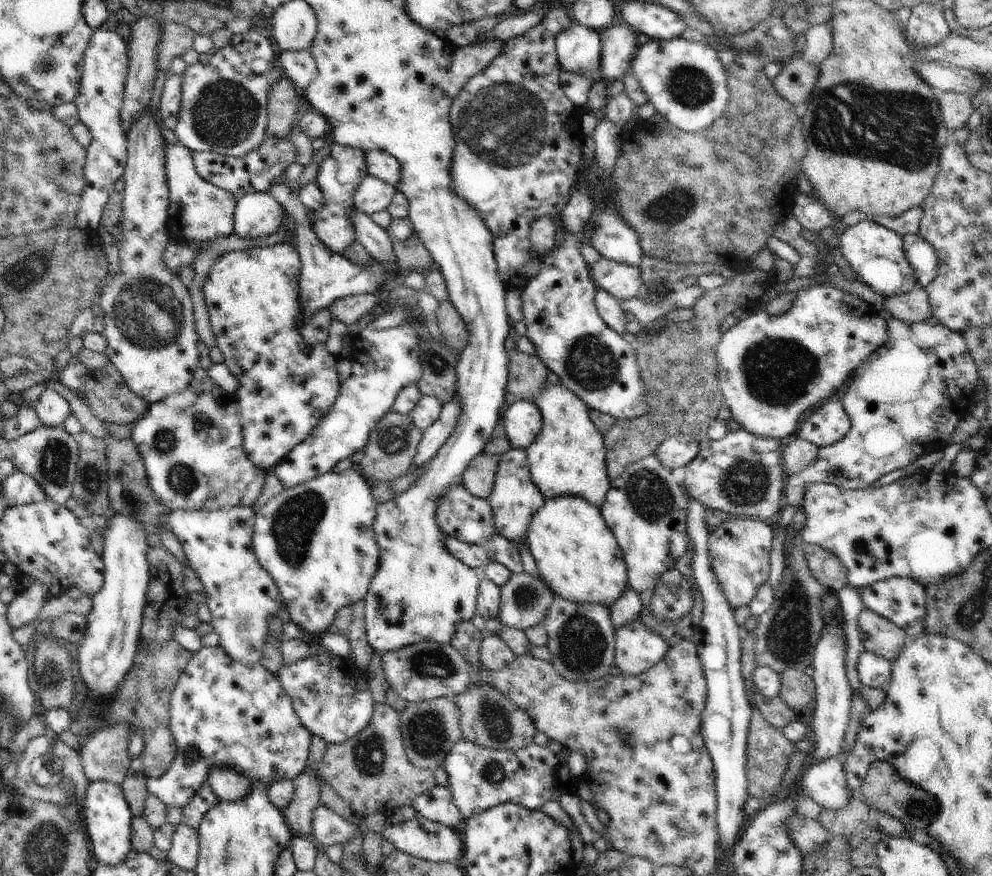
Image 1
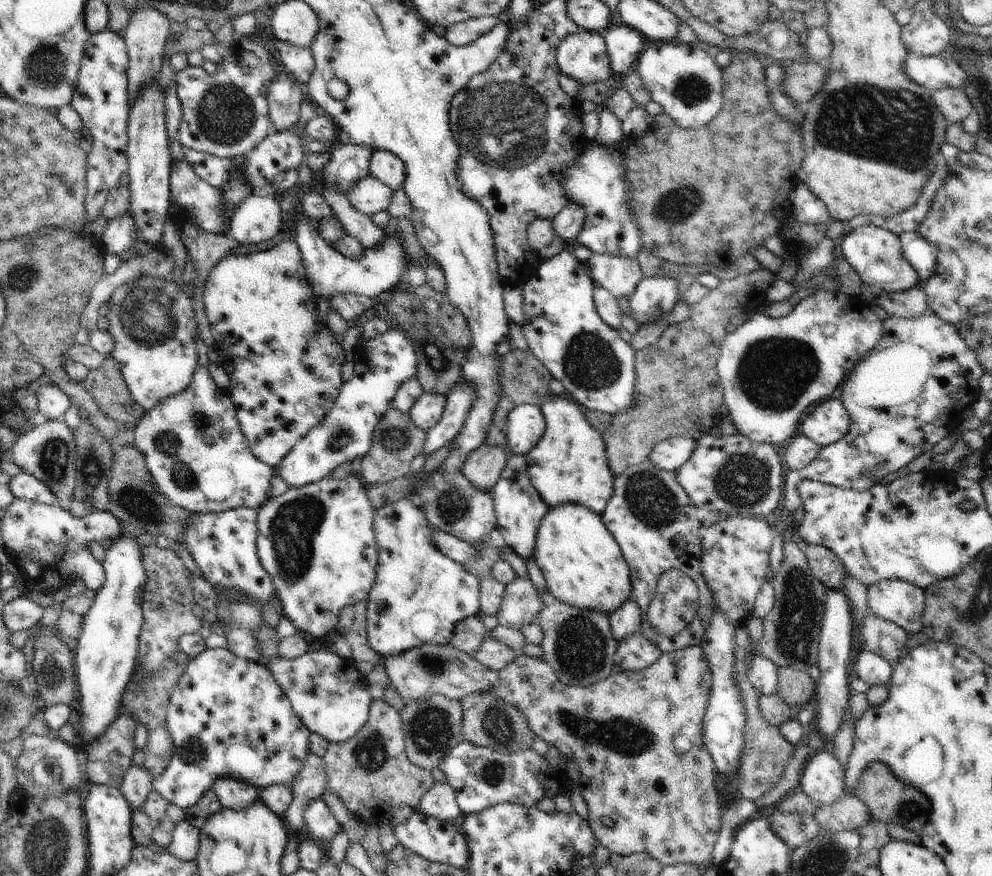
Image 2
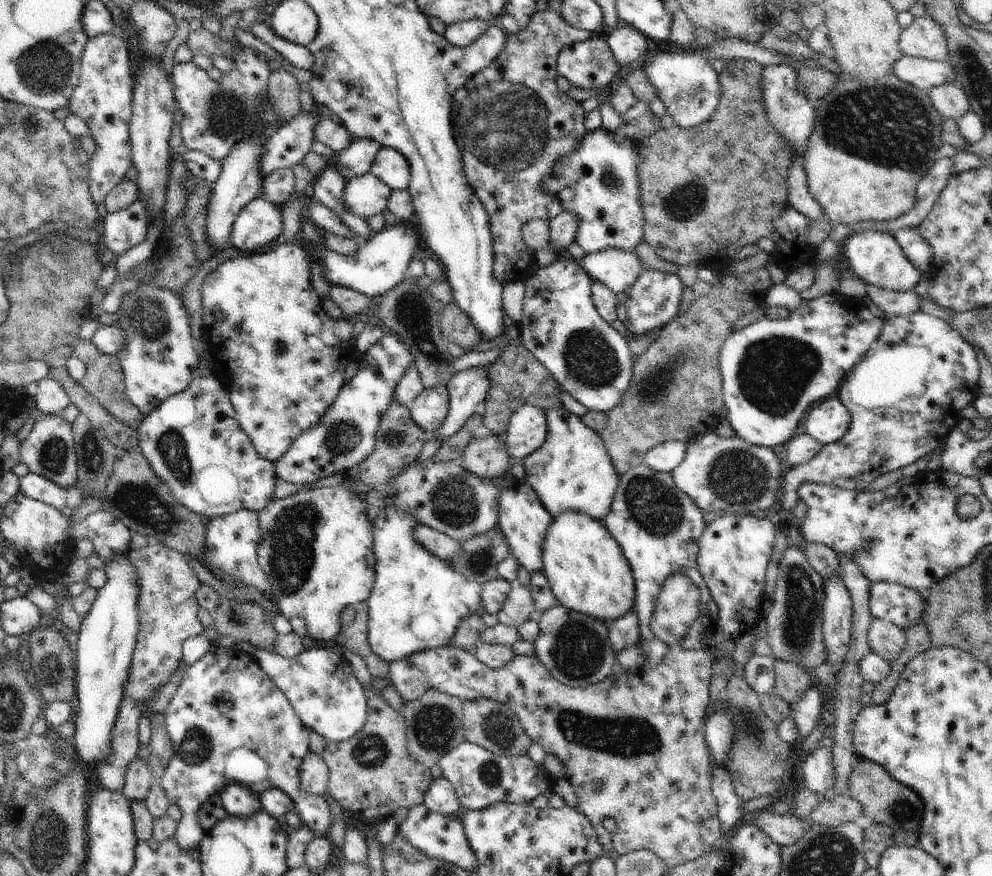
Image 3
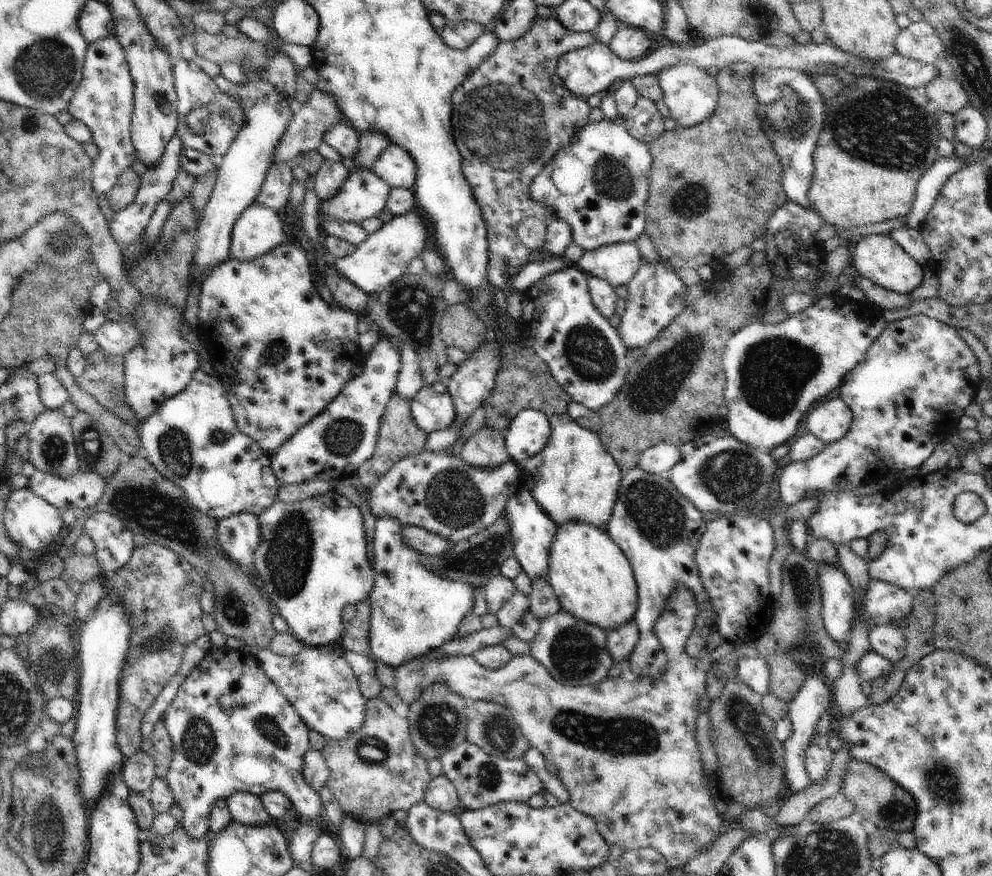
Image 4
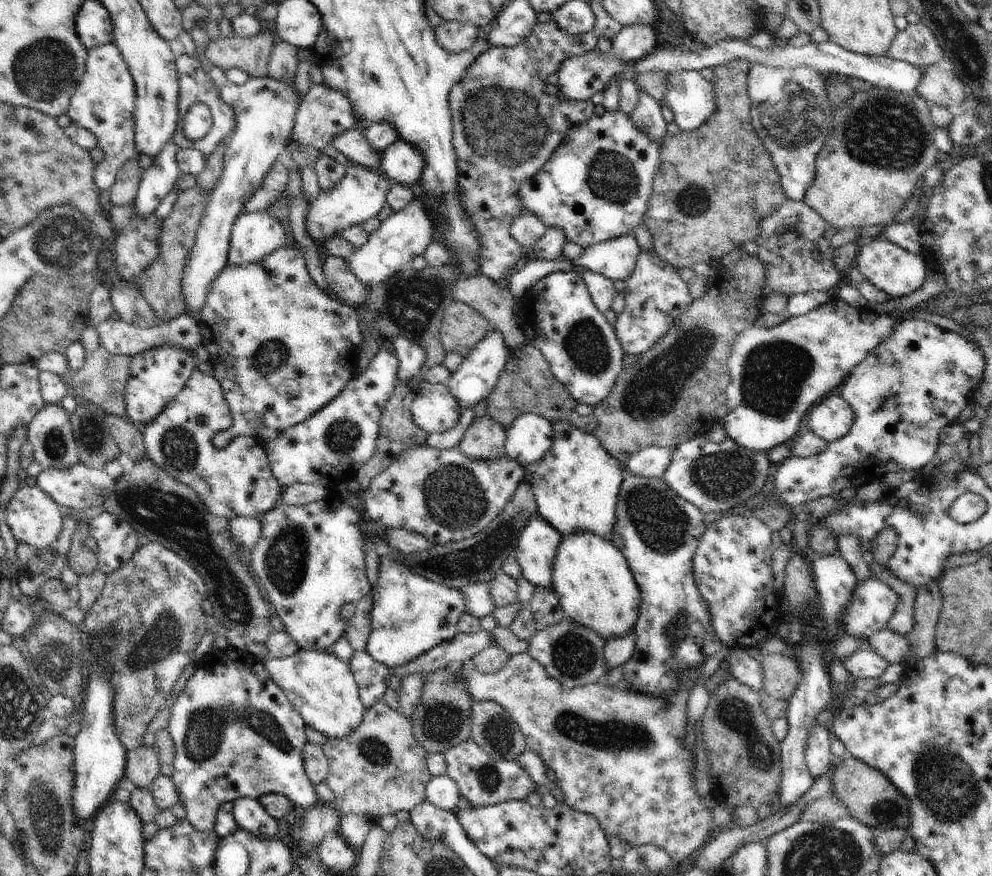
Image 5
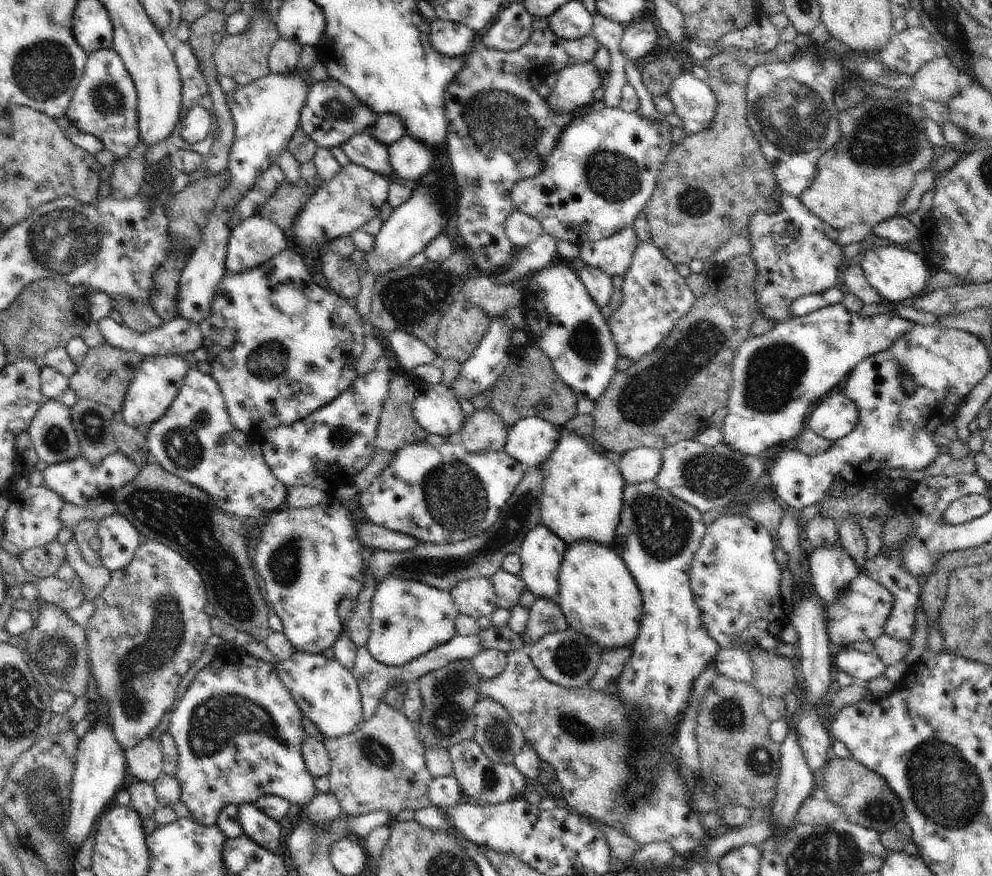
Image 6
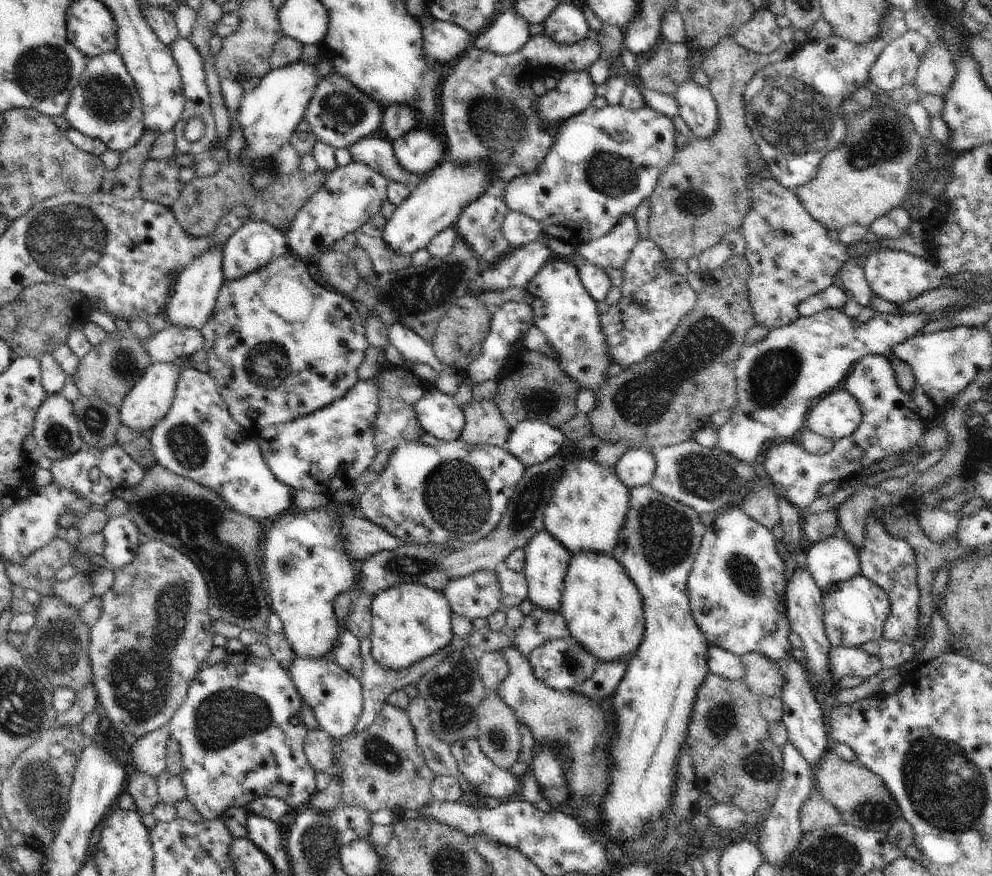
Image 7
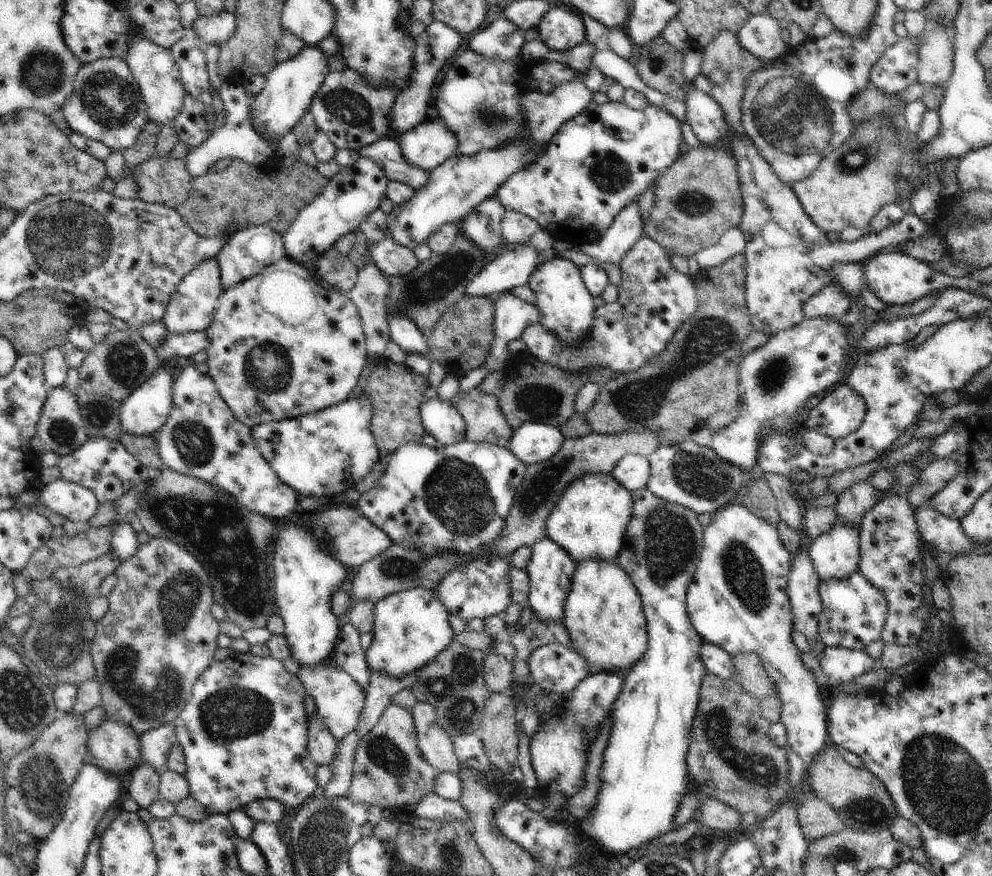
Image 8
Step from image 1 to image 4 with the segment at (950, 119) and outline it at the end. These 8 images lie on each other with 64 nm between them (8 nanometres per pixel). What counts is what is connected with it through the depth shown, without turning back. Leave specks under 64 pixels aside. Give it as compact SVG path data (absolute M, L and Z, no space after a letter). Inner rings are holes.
M940 74L924 88L932 106L942 113L956 115L969 104L966 90L955 77L950 78Z

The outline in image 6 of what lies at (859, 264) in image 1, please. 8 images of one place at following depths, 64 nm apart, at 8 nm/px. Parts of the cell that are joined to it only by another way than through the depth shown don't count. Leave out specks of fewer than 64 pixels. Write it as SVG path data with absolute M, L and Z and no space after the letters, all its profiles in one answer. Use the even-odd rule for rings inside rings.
M878 246L868 249L858 261L863 269L864 278L868 284L882 295L886 301L902 302L917 297L928 285L928 278L936 274L936 266L931 269L926 262L924 253L915 253L898 246ZM934 271L934 274L932 272Z

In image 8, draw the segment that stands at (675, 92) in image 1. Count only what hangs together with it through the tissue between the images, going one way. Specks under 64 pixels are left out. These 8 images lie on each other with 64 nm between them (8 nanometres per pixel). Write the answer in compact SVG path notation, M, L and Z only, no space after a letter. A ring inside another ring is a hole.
M694 86L685 89L680 95L686 104L686 122L692 126L701 144L730 150L738 164L736 174L744 202L739 228L746 239L745 297L754 331L776 336L778 332L790 330L800 324L805 317L804 304L816 292L833 282L828 272L834 264L864 264L884 248L906 245L918 237L929 235L925 221L916 215L906 215L900 222L884 228L882 232L868 230L854 242L831 242L826 233L804 212L791 186L772 172L772 166L764 160L755 144L740 131L732 136L730 126L724 120L724 112L713 97L700 92Z

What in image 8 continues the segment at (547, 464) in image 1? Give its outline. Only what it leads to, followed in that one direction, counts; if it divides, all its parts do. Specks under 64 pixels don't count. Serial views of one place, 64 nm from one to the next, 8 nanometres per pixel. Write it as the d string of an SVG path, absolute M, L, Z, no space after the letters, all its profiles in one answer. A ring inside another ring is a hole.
M584 474L560 496L546 521L546 532L564 548L576 564L586 560L608 560L617 564L624 546L626 528L632 518L633 500L630 490L616 482L609 474Z

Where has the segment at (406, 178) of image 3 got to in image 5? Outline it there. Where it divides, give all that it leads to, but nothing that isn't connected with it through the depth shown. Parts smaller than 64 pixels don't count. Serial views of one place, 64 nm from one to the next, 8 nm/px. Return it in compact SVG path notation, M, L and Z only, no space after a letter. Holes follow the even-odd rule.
M398 139L383 150L382 160L380 160L382 170L379 173L388 177L394 183L417 188L420 177L424 174L424 166L426 166L426 162L424 162L422 152L416 150L416 146L412 146L410 142Z

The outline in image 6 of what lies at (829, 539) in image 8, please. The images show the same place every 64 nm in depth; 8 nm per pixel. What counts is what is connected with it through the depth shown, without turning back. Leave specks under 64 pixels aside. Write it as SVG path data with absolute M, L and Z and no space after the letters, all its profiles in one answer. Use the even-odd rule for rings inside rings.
M836 540L832 546L813 550L805 556L808 577L813 590L827 606L839 600L840 592L860 574L860 568L844 550L840 540Z

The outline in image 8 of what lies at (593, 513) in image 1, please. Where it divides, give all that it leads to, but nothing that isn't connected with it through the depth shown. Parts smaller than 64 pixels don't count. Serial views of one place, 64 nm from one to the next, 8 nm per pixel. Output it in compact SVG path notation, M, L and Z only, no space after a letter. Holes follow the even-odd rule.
M586 560L577 564L564 606L563 623L572 647L588 662L594 674L627 674L648 648L647 620L638 589L620 566L608 560Z

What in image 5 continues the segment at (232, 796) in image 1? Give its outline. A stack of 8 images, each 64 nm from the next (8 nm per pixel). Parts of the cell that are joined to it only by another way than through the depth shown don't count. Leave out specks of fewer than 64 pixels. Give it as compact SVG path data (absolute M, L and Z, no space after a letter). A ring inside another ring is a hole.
M238 798L232 806L236 822L246 832L256 834L258 838L278 838L278 820L272 818L258 800Z

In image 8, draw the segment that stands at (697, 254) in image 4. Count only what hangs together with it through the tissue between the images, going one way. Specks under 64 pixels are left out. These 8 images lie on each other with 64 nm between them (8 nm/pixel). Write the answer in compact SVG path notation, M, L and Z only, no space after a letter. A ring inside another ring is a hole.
M730 30L720 32L702 51L703 63L701 73L707 76L711 82L712 97L720 105L720 108L722 108L724 120L728 122L732 136L739 131L743 133L740 130L740 120L742 120L740 102L742 102L742 96L744 96L744 88L746 88L746 82L748 82L748 78L750 78L751 74L765 64L762 60L754 58L754 56L740 44L737 34L730 32ZM703 144L698 148L689 149L688 154L679 154L668 170L656 181L656 192L654 195L654 206L643 225L644 236L654 239L664 247L668 256L692 257L698 250L711 247L722 238L722 235L730 228L739 228L744 202L740 194L740 182L738 182L738 164L730 150L712 148Z

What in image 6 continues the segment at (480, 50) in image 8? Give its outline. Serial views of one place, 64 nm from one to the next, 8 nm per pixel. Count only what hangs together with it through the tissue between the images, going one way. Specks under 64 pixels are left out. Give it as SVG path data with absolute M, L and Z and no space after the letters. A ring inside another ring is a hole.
M514 3L505 5L498 17L490 24L488 32L482 36L480 44L488 50L500 50L500 52L514 52L521 46L524 46L530 36L532 36L534 28L532 28L532 16L524 10L522 3Z

